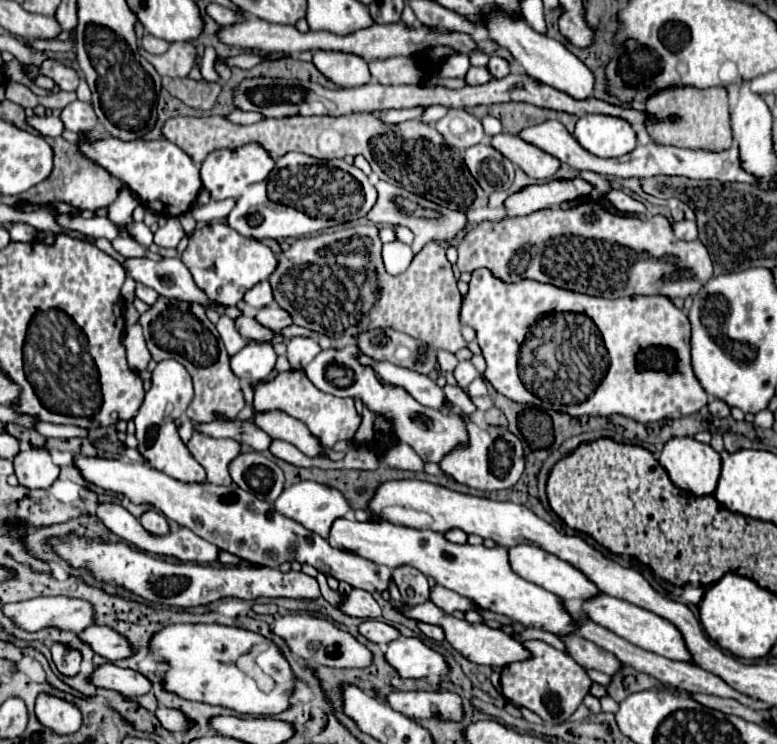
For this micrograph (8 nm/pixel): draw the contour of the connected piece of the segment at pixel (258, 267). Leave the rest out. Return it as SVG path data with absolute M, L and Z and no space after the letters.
M210 222L202 228L196 228L190 234L188 248L182 252L180 258L186 264L186 268L192 272L194 282L212 300L226 306L236 306L244 298L246 290L250 290L262 280L268 280L278 266L276 254L266 244L248 240L220 222Z

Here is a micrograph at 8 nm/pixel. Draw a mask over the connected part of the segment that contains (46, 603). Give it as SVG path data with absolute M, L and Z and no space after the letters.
M46 596L8 604L4 606L4 614L28 632L38 632L48 626L82 632L96 622L94 606L86 600L70 596Z

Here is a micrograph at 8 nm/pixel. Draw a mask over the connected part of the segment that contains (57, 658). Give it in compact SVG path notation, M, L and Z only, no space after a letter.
M54 644L52 648L52 660L56 664L56 668L64 674L64 676L74 676L80 670L80 662L82 662L82 654L78 650L68 648L66 644Z

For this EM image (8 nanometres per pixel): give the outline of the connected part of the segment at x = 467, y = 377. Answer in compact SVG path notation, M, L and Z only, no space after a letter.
M460 362L458 366L456 366L456 370L454 370L454 378L456 378L456 382L458 382L458 386L462 386L462 388L466 388L474 378L478 376L478 372L476 372L476 368L472 366L472 362Z

